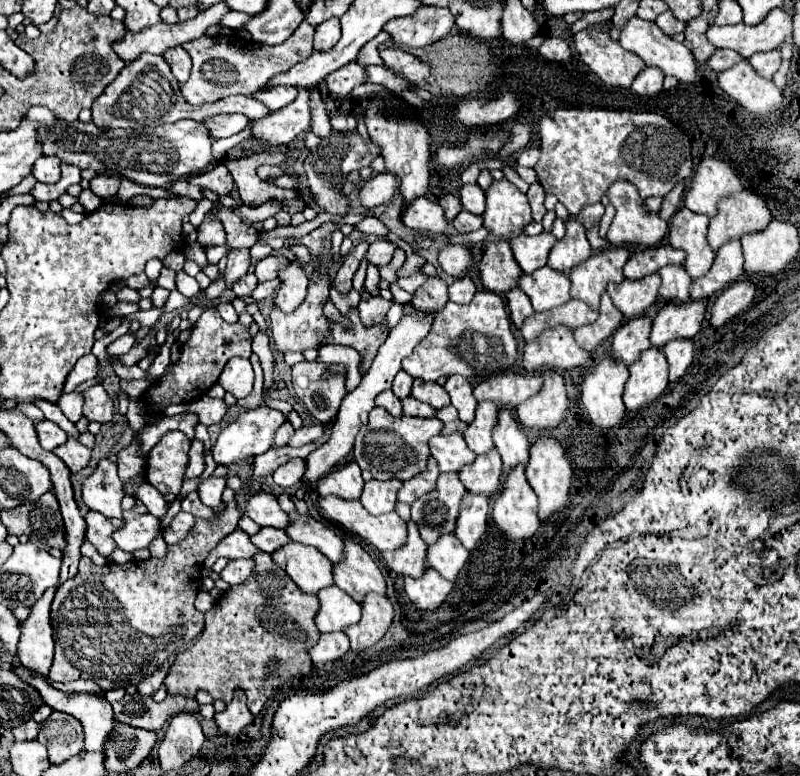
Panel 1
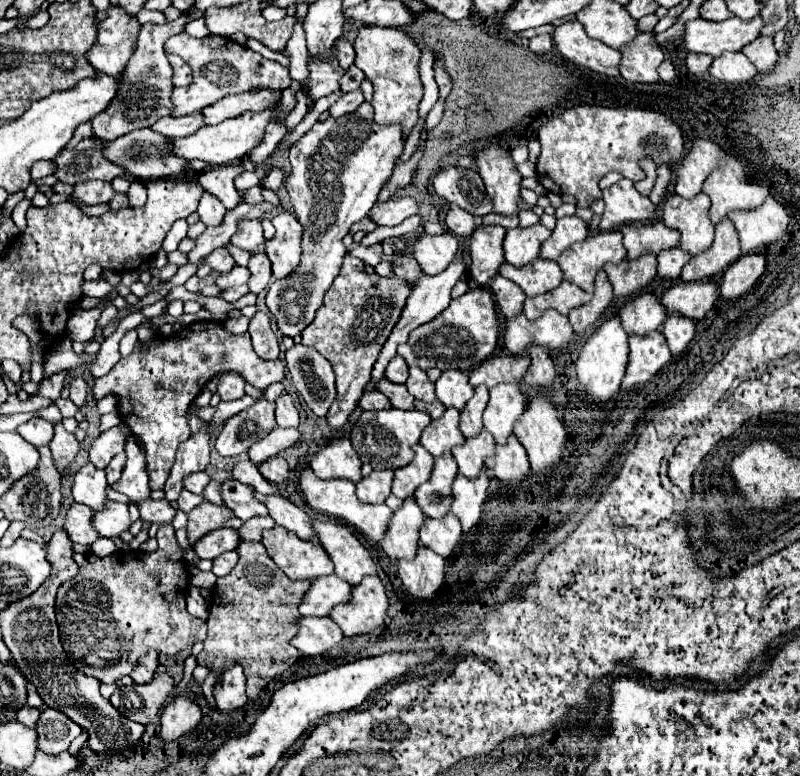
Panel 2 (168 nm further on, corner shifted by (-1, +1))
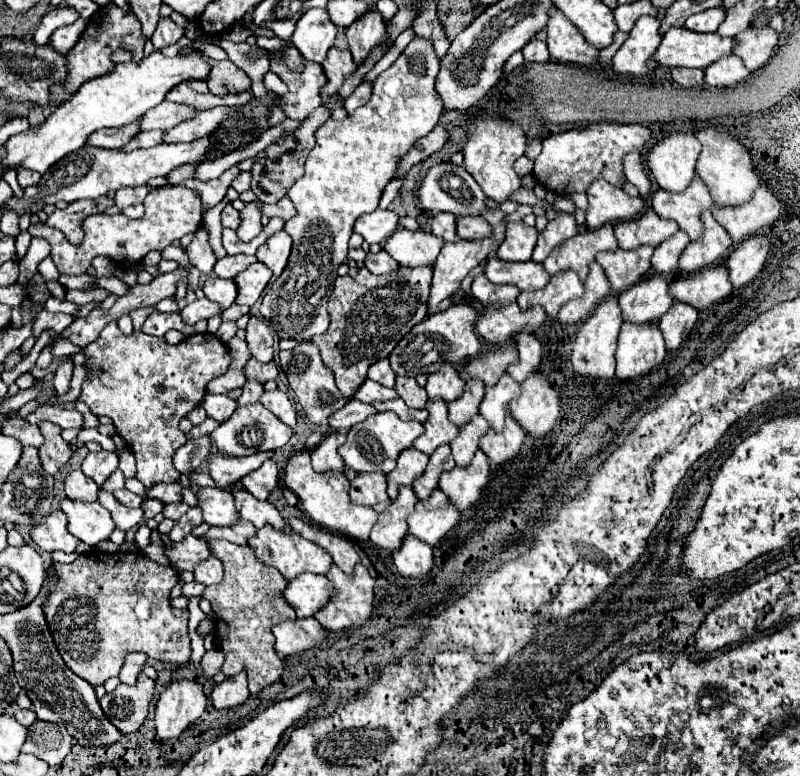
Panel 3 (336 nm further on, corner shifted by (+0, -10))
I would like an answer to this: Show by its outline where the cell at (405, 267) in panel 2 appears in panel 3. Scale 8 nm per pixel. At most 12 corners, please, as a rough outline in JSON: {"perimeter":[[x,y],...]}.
{"perimeter":[[385,251],[367,255],[365,267],[375,275],[389,275],[401,265]]}

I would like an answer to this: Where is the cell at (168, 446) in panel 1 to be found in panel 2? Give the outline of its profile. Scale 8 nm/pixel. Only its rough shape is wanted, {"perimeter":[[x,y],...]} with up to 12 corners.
{"perimeter":[[220,322],[136,340],[92,398],[116,396],[162,490],[190,438],[188,406],[236,370],[254,388],[284,380],[246,334]]}

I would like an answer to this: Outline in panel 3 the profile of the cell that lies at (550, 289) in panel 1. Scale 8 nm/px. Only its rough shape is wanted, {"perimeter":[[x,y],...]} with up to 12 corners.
{"perimeter":[[487,259],[485,277],[519,291],[543,289],[551,275],[535,261]]}

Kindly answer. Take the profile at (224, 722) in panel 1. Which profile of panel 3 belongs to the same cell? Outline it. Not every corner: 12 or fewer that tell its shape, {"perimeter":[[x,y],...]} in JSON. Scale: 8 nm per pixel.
{"perimeter":[[239,673],[215,685],[215,709],[243,705],[249,697],[247,675]]}

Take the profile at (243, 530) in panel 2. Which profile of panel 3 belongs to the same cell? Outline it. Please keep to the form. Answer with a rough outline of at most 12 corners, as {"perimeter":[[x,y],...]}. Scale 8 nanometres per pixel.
{"perimeter":[[239,519],[229,527],[211,527],[207,539],[245,545],[257,529]]}

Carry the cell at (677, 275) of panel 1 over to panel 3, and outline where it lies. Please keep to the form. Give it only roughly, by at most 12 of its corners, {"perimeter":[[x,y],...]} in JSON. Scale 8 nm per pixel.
{"perimeter":[[677,231],[655,247],[651,265],[661,275],[679,273],[689,237]]}

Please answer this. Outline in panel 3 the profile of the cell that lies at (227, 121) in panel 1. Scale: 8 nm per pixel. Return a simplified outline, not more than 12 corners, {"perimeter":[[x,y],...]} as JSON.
{"perimeter":[[141,131],[123,147],[133,151],[163,143],[165,131]]}

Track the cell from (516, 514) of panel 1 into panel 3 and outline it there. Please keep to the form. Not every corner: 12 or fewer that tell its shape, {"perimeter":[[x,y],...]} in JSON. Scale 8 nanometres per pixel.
{"perimeter":[[507,415],[505,431],[479,441],[491,467],[517,457],[525,433]]}

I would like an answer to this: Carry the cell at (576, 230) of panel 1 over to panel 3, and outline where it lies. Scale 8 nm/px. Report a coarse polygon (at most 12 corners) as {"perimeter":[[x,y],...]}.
{"perimeter":[[561,213],[539,233],[533,261],[575,237],[575,217]]}

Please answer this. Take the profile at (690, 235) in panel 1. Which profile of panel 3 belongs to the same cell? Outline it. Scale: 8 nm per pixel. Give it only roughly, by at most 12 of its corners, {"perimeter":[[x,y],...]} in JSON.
{"perimeter":[[699,177],[683,193],[651,197],[661,219],[675,221],[691,241],[703,235],[701,213],[711,195]]}

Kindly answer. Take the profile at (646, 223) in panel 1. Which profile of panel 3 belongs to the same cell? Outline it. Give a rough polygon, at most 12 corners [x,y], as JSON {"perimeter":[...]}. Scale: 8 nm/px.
{"perimeter":[[597,179],[587,191],[587,229],[637,219],[645,201]]}

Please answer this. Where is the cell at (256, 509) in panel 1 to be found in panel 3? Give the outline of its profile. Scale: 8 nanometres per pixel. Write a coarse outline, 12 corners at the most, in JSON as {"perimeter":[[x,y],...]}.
{"perimeter":[[227,489],[197,493],[205,523],[225,527],[239,519]]}

